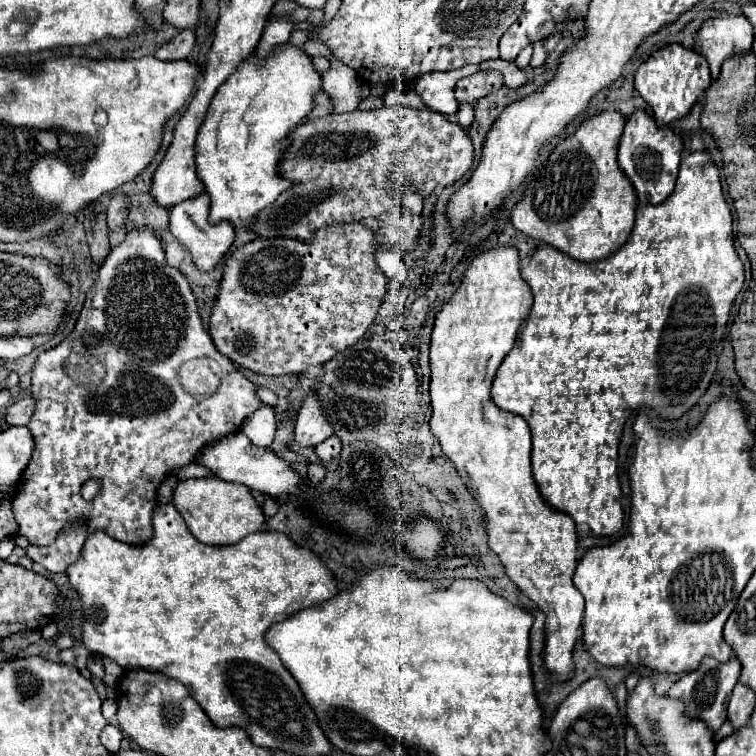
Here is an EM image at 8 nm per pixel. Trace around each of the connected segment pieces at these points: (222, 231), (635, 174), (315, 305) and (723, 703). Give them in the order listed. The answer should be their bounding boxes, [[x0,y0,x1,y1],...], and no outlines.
[[168,196,234,272],[618,110,682,204],[210,224,386,376],[666,658,740,732]]

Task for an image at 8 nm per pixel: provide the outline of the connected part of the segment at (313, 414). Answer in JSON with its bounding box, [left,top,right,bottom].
[294,394,332,448]

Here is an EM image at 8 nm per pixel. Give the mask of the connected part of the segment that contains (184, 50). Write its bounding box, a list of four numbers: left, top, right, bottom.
[154,28,196,60]

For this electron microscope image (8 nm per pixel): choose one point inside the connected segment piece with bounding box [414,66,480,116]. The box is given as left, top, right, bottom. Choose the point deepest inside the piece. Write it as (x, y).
(436, 89)

